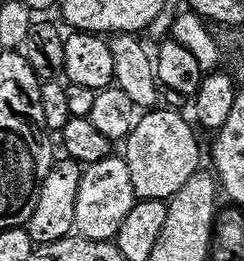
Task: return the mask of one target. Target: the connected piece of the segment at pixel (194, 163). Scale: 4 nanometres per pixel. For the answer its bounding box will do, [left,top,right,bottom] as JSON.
[124,109,201,202]

